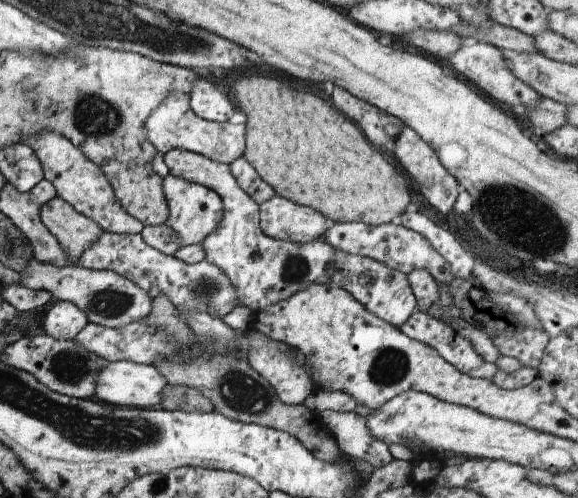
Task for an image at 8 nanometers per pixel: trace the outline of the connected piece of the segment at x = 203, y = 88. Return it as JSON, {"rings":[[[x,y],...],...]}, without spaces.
{"rings":[[[199,78],[193,83],[193,89],[188,97],[190,98],[191,110],[199,118],[207,121],[217,123],[230,121],[231,115],[236,111],[225,93],[221,93],[217,87],[204,79]]]}

